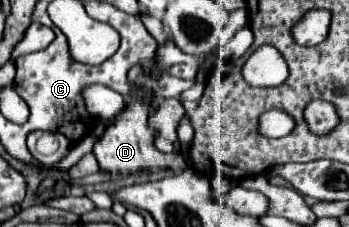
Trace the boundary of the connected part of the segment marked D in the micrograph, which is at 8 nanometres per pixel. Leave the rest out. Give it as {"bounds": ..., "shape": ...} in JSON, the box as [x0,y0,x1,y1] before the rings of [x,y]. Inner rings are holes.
{"bounds":[94,100,192,174],"shape":[[[126,100],[128,108],[116,118],[114,126],[110,126],[104,136],[94,146],[94,156],[100,164],[100,170],[110,174],[138,174],[152,170],[188,170],[192,164],[184,154],[162,154],[152,146],[154,130],[148,126],[148,116],[156,104],[148,104],[144,100]]]}

